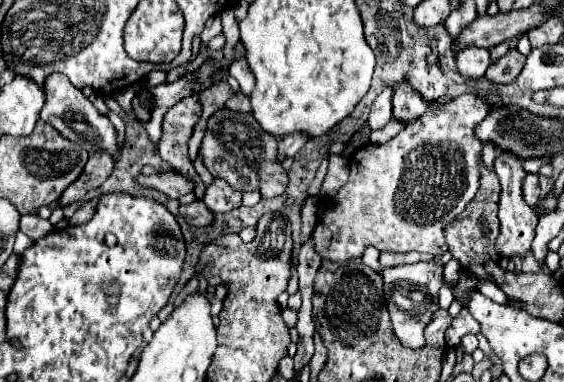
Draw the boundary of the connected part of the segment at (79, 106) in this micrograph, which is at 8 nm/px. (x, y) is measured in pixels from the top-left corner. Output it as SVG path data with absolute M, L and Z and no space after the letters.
M58 72L54 76L50 76L50 80L46 80L46 104L42 108L42 120L52 124L66 140L86 148L88 154L106 152L110 156L116 156L116 152L120 150L118 132L112 126L112 122L106 116L102 116L92 106L92 102L78 88L74 88L70 84L70 80L66 80L66 76L62 76Z

